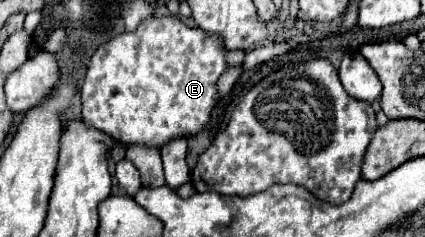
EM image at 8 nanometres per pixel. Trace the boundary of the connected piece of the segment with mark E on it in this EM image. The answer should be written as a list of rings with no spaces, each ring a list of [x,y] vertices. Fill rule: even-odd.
[[[152,16],[138,30],[124,32],[94,52],[82,84],[82,120],[122,144],[142,144],[148,148],[160,148],[178,136],[192,136],[210,120],[216,104],[216,80],[226,70],[224,56],[226,52],[216,36],[204,36],[204,32],[182,24],[176,16]]]

